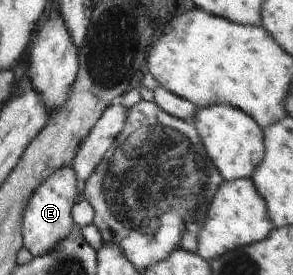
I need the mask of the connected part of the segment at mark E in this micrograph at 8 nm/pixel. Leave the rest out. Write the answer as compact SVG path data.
M64 167L55 170L31 196L27 211L24 212L22 235L25 239L25 249L33 254L33 257L39 257L49 254L54 250L77 225L73 222L71 208L80 201L77 187L77 176L75 170L70 167Z

